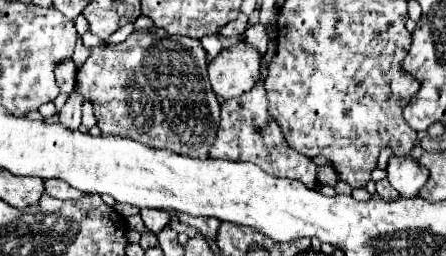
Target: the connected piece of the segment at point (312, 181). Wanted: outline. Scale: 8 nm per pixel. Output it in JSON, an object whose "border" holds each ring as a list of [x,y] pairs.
{"border":[[[257,83],[251,91],[243,93],[237,99],[229,99],[221,105],[221,125],[219,125],[219,133],[217,133],[217,139],[211,149],[211,157],[231,159],[231,161],[251,161],[269,175],[297,179],[311,189],[315,189],[319,185],[317,175],[315,175],[317,165],[313,163],[313,159],[293,151],[285,143],[283,133],[281,133],[279,125],[275,123],[275,119],[269,115],[263,83]]]}

